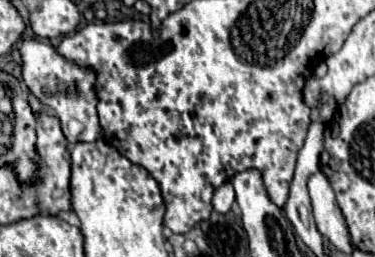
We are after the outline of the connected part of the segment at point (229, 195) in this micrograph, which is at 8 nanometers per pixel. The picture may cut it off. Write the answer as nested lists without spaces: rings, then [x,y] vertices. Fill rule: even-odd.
[[[227,181],[225,185],[221,185],[215,193],[213,193],[213,211],[219,213],[219,215],[225,215],[231,205],[235,203],[235,191],[233,191],[233,185]]]

